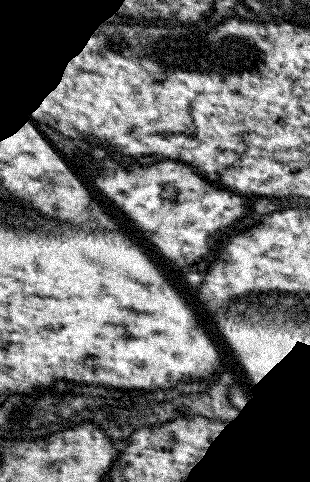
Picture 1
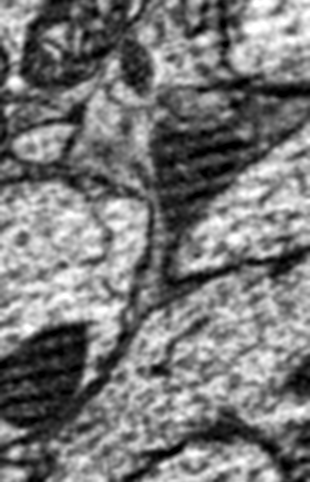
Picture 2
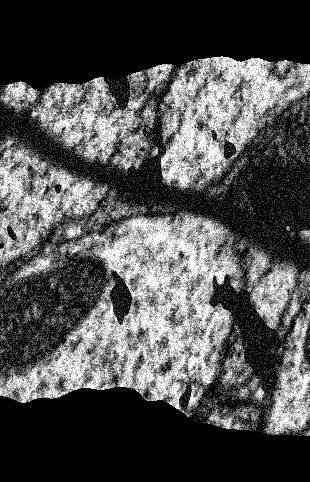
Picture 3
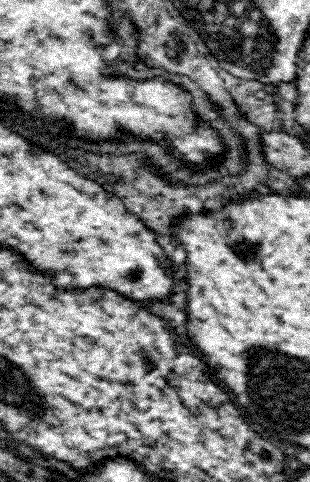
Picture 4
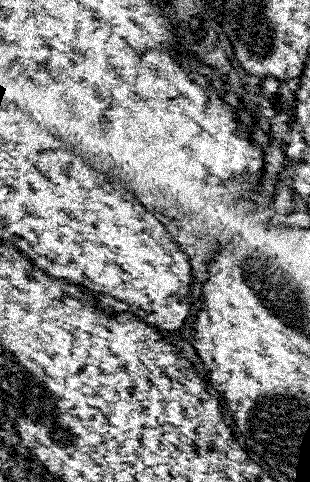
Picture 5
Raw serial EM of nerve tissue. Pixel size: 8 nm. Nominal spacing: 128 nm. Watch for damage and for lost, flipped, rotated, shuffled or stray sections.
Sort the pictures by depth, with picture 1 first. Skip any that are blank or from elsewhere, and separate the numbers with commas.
1, 5, 4, 2, 3

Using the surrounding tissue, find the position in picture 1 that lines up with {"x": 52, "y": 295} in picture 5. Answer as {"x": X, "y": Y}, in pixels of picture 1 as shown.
{"x": 110, "y": 140}

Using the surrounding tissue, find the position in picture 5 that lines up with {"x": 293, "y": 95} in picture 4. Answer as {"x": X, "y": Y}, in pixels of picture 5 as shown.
{"x": 302, "y": 109}

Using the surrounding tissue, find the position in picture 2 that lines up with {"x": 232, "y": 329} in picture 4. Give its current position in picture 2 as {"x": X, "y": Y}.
{"x": 77, "y": 329}

